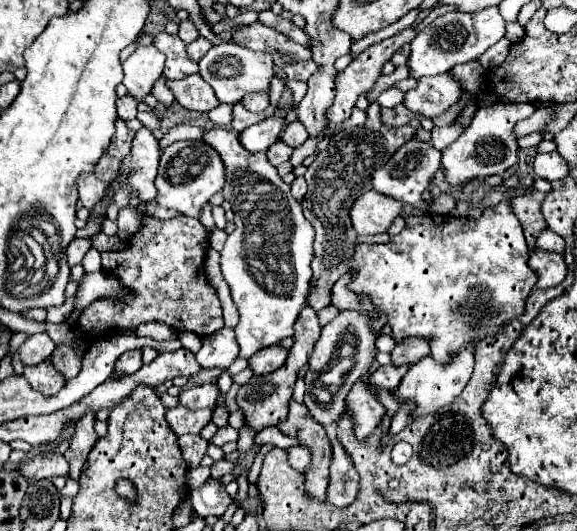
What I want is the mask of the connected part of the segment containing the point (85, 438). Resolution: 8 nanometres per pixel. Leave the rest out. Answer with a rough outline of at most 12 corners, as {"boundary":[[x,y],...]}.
{"boundary":[[95,414],[75,424],[65,452],[71,478],[79,480],[91,448],[99,440]]}

